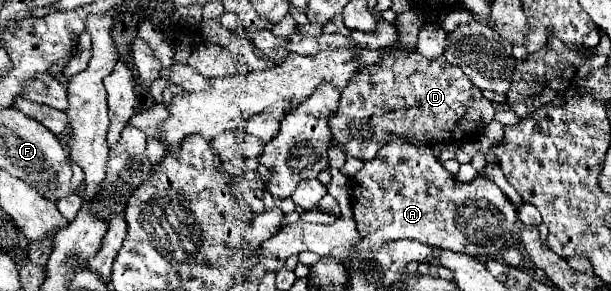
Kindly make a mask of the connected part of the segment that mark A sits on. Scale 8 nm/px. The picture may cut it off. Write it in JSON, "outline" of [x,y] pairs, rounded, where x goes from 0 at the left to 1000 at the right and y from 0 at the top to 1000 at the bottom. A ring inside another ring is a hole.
{"outline":[[[642,471],[615,526],[612,546],[596,553],[592,581],[579,601],[576,622],[576,725],[583,753],[583,787],[592,814],[586,863],[622,856],[632,828],[648,821],[681,821],[707,849],[736,856],[746,869],[763,869],[769,883],[812,883],[825,856],[825,828],[835,821],[848,766],[848,711],[838,704],[815,636],[792,608],[779,608],[773,629],[750,629],[740,601],[717,560],[707,533],[707,512],[678,478]]]}

